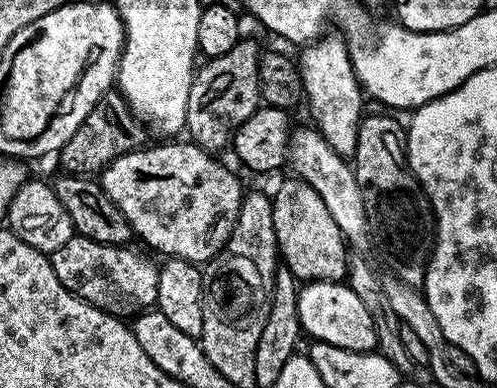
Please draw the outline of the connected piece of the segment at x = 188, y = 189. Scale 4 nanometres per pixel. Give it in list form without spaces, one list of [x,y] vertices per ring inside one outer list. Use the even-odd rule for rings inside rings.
[[[161,141],[158,147],[146,146],[144,149],[135,151],[128,151],[125,155],[118,155],[117,158],[112,159],[109,164],[105,166],[104,171],[100,172],[99,182],[102,189],[105,191],[107,197],[111,199],[115,206],[118,207],[119,212],[123,213],[123,217],[130,223],[132,234],[137,239],[141,238],[143,242],[149,247],[154,247],[157,251],[162,251],[162,256],[172,257],[174,259],[186,259],[198,265],[204,265],[210,259],[214,259],[218,253],[223,249],[225,240],[231,237],[231,233],[235,229],[235,221],[241,212],[241,201],[243,198],[243,186],[237,180],[237,175],[233,171],[228,171],[223,164],[220,163],[220,158],[214,157],[210,152],[198,147],[192,141],[184,141],[185,143],[177,143],[181,141]],[[221,219],[221,236],[218,239],[209,239],[209,234],[213,231],[213,226]]]

